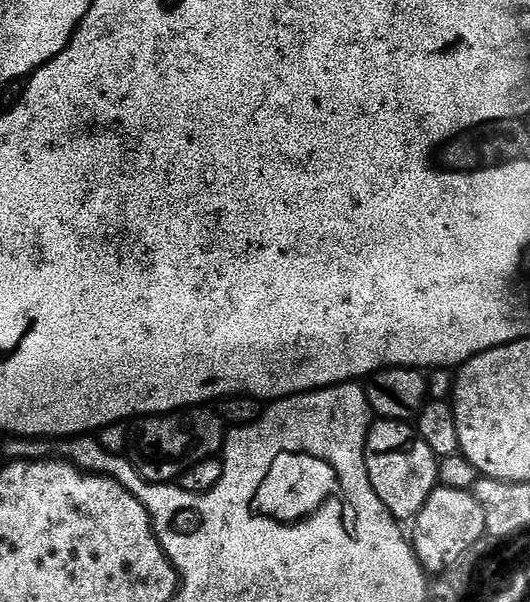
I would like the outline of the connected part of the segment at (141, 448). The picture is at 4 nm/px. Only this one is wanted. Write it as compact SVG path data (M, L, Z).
M189 407L174 413L145 415L131 426L128 434L127 456L133 467L148 480L149 483L172 483L184 474L194 463L202 463L202 459L215 457L224 448L226 425L215 412L207 413L204 407Z

